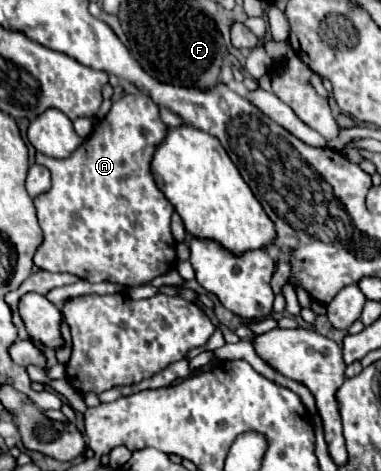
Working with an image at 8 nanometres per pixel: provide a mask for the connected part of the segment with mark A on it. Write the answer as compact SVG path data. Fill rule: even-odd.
M146 92L124 94L120 100L116 100L112 104L106 118L100 120L94 126L92 134L88 138L84 138L84 142L72 152L72 156L56 160L56 158L48 158L48 156L44 156L40 152L36 154L36 162L46 166L52 172L52 188L34 198L34 206L38 210L38 222L40 222L40 228L44 230L44 242L42 242L40 250L34 256L34 264L38 268L48 270L48 272L68 272L68 274L74 274L74 276L84 278L88 282L114 282L114 284L120 284L120 286L140 286L140 284L150 284L156 276L162 276L162 274L166 274L168 270L172 270L176 266L176 240L174 240L174 236L170 232L170 216L174 212L174 206L168 202L168 198L156 186L154 176L150 172L152 156L154 156L156 148L164 142L166 134L168 134L168 126L162 122L160 106L150 98L150 94L146 94Z

